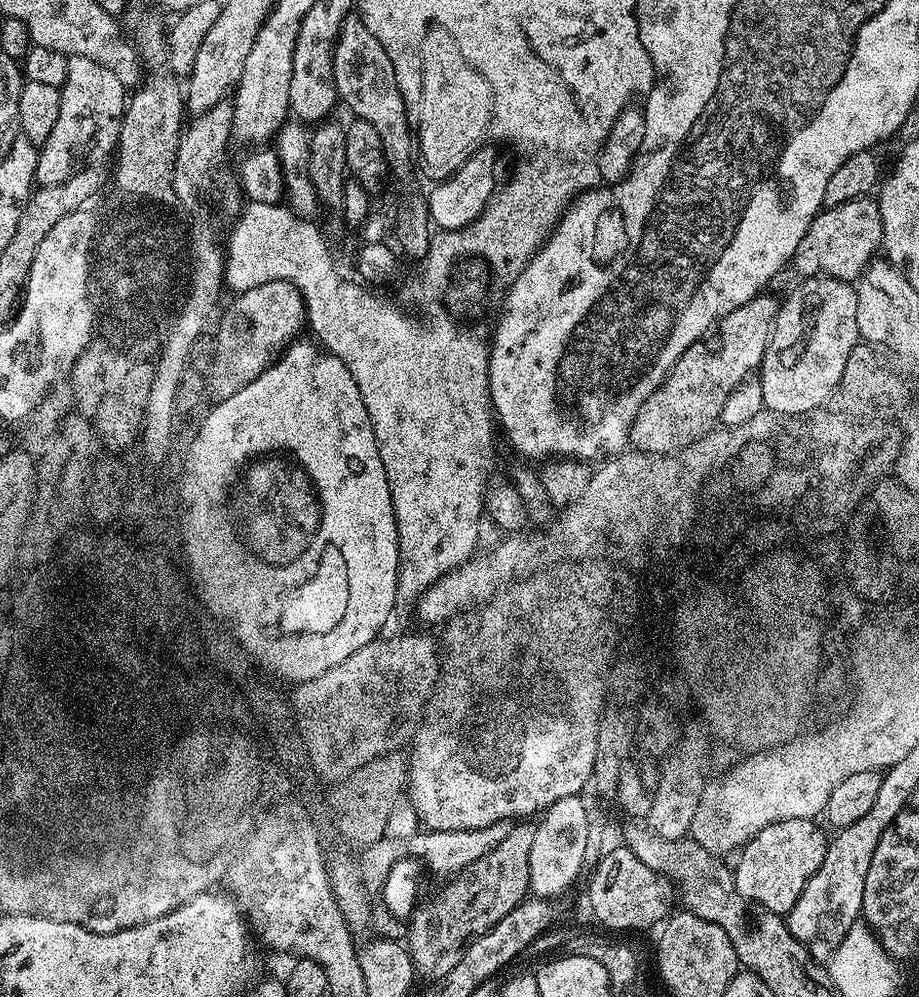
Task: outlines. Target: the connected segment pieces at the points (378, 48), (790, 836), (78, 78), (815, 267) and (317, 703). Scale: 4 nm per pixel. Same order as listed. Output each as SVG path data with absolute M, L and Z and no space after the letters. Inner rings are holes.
M363 22L352 23L345 23L340 29L340 37L336 39L336 49L332 55L337 95L343 103L346 102L357 119L374 126L391 175L406 180L416 168L416 143L403 94L394 75L394 62L390 62L390 54L382 50L382 42L374 38L367 25Z
M790 818L758 830L758 834L754 834L754 838L750 838L750 842L739 849L735 857L738 894L756 908L788 913L798 902L802 890L806 890L806 882L810 882L818 866L822 866L822 858L826 858L829 837L824 836L818 825L816 820Z
M69 56L66 82L60 88L58 122L54 122L54 130L50 132L50 138L39 149L41 161L90 160L86 162L100 162L96 160L106 159L111 152L113 155L120 143L120 128L124 125L124 113L129 99L129 93L121 79L118 78L118 74L114 74L114 70L108 70L106 66L102 66L102 62L94 62L94 58Z
M860 196L845 204L821 210L814 222L810 222L802 242L798 242L798 250L790 264L793 269L796 267L797 277L800 278L829 276L855 282L881 251L883 242L879 203L875 199Z
M392 636L389 640L371 640L339 664L334 670L326 670L318 678L295 685L296 693L290 696L290 703L296 714L296 723L306 742L308 761L321 781L339 782L354 774L362 766L374 762L374 758L387 752L407 749L424 720L424 709L440 682L442 652L428 636Z

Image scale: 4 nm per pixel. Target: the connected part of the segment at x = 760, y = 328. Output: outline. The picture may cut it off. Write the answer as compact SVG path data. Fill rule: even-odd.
M768 295L755 296L750 302L738 306L738 310L726 314L726 318L720 320L711 334L694 342L694 346L690 346L686 354L682 354L682 358L674 362L667 378L658 386L658 390L654 390L654 394L650 394L650 398L646 398L646 402L634 418L630 444L635 451L649 452L655 456L677 452L679 448L690 446L690 442L698 442L698 438L702 438L710 429L720 424L722 408L726 406L730 394L763 365L778 307L777 297Z

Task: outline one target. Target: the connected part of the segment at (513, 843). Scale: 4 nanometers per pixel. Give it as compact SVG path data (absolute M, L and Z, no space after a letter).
M517 823L490 854L478 858L478 862L463 868L459 876L445 883L448 885L441 890L441 896L429 908L416 908L407 921L406 947L412 955L417 977L444 981L450 970L462 962L468 945L476 937L486 934L506 914L524 903L531 886L530 848L534 834L531 823Z

